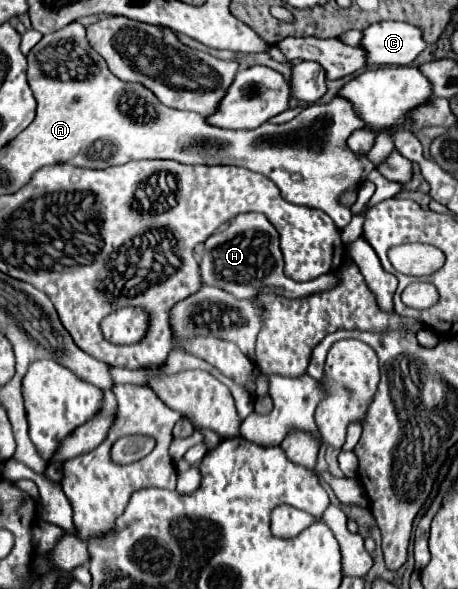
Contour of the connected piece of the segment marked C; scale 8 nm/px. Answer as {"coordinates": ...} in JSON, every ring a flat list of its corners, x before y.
{"coordinates":[[379,22,363,30,363,44,369,66,407,66,427,46,415,24]]}

